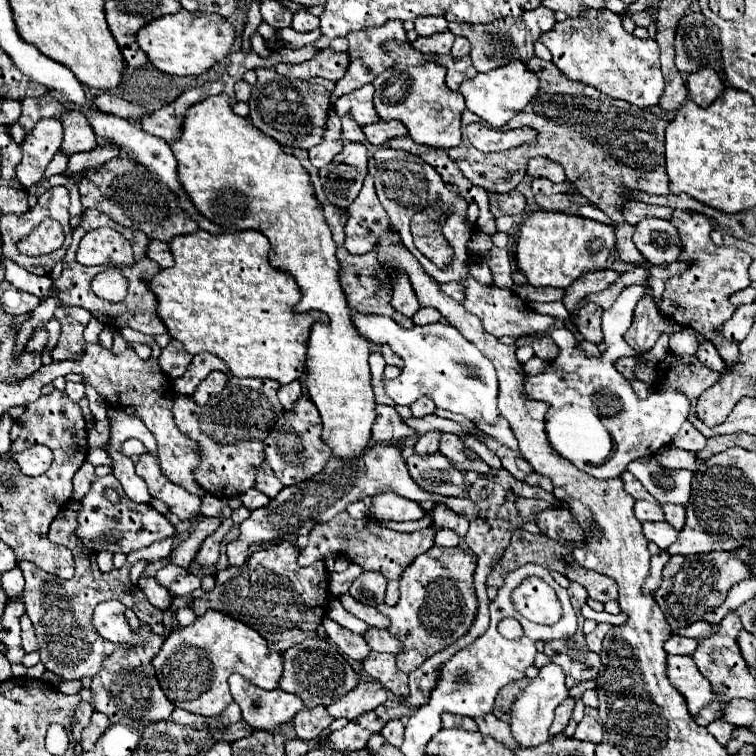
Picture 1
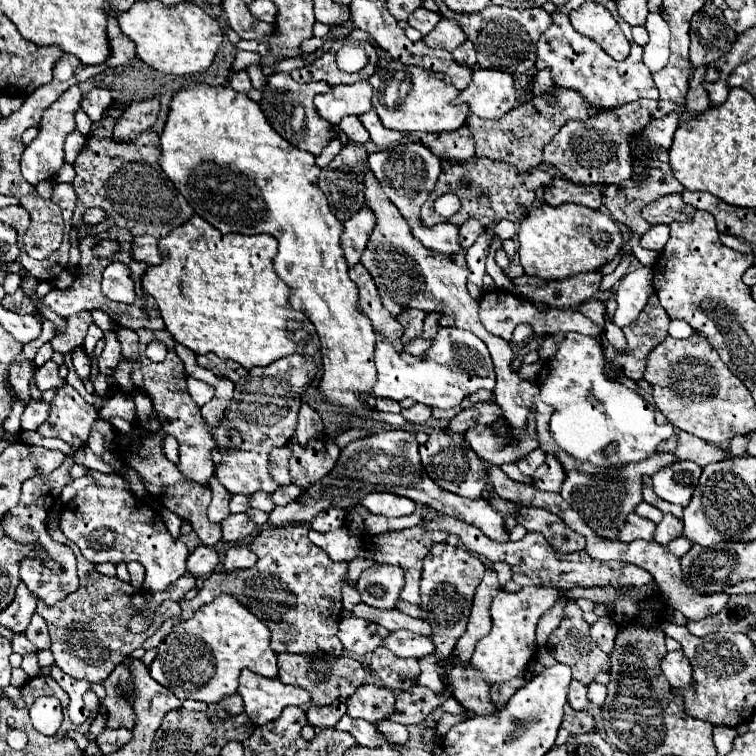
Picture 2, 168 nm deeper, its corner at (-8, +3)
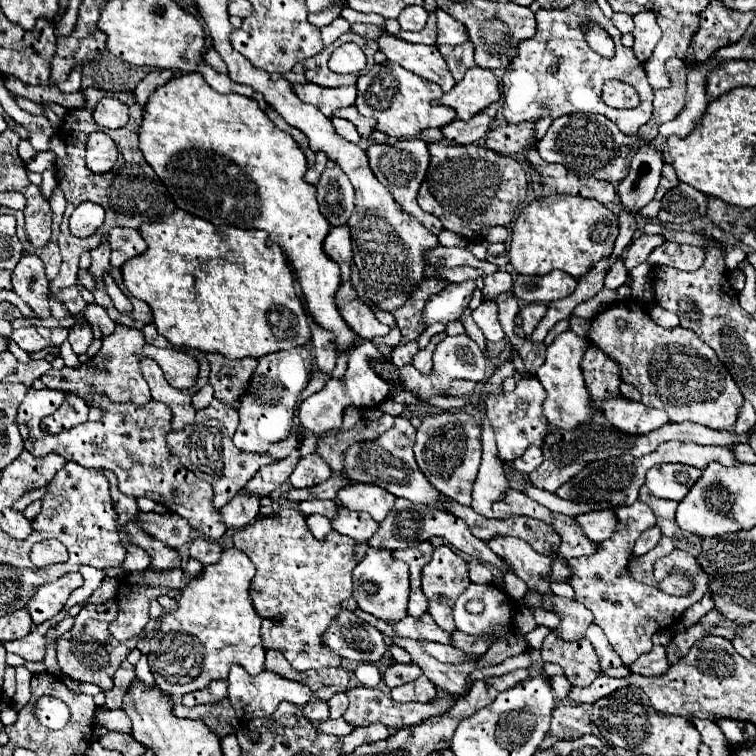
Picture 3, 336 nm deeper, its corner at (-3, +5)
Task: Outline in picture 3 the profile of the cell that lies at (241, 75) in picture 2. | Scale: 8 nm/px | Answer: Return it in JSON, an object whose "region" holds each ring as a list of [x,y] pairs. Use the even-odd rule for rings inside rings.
{"region":[[[210,48],[208,52],[206,52],[206,56],[204,56],[204,60],[206,60],[206,64],[210,64],[216,72],[220,72],[220,74],[226,74],[228,72],[228,68],[226,68],[226,62],[218,56],[218,52],[214,52],[214,48]]]}

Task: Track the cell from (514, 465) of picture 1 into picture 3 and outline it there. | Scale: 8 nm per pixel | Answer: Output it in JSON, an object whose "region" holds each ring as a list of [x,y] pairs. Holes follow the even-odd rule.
{"region":[[[530,446],[518,460],[512,462],[512,466],[522,472],[522,474],[530,474],[532,470],[536,470],[542,464],[542,450],[538,446]]]}

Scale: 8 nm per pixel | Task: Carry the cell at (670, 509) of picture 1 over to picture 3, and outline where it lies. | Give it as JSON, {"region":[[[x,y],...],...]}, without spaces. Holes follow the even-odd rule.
{"region":[[[658,526],[654,528],[648,528],[646,532],[642,532],[642,536],[636,540],[636,546],[634,546],[634,556],[642,556],[646,552],[650,552],[662,538],[662,530]]]}

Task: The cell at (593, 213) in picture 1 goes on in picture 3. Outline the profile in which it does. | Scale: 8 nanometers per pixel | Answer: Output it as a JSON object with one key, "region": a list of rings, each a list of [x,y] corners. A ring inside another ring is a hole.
{"region":[[[664,242],[648,256],[650,264],[666,264],[678,270],[696,270],[704,262],[704,250],[698,246],[682,246],[676,242]]]}

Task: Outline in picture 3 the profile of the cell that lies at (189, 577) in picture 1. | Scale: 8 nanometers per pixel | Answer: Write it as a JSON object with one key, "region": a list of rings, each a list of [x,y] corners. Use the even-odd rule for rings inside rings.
{"region":[[[174,568],[174,572],[134,572],[122,578],[120,582],[120,590],[118,590],[118,616],[116,620],[110,624],[110,634],[116,640],[130,640],[134,636],[138,636],[144,628],[144,624],[148,622],[148,612],[150,612],[150,598],[160,598],[164,594],[176,594],[182,588],[182,576],[184,572],[180,568]]]}

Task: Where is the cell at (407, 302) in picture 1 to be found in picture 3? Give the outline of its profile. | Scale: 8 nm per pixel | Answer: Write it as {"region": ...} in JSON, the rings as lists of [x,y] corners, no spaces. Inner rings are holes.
{"region":[[[416,340],[414,342],[408,342],[408,344],[398,344],[398,346],[392,348],[390,360],[392,360],[392,364],[398,364],[398,366],[410,364],[416,352],[418,352],[418,342]]]}

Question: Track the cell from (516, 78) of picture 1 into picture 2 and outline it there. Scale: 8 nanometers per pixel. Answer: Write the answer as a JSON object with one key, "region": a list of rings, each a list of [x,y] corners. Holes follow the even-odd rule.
{"region":[[[475,70],[471,84],[459,92],[453,104],[467,104],[479,118],[497,120],[515,108],[517,92],[513,88],[513,76],[499,70]]]}

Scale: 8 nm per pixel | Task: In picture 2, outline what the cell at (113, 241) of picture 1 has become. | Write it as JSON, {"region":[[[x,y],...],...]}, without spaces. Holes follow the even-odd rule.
{"region":[[[103,240],[103,242],[99,242],[99,244],[93,248],[93,254],[95,254],[95,256],[111,256],[111,254],[117,252],[117,248],[119,248],[117,242],[113,242],[113,240]]]}

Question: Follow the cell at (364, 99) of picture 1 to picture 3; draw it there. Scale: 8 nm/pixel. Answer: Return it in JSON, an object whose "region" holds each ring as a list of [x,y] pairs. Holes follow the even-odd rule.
{"region":[[[314,84],[294,86],[294,92],[300,96],[302,102],[316,106],[322,114],[332,116],[336,110],[352,106],[358,94],[356,86],[340,86],[340,88],[324,88]]]}

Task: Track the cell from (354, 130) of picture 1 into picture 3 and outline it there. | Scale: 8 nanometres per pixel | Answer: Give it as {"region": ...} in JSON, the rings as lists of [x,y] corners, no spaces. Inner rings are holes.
{"region":[[[332,118],[332,124],[334,124],[334,128],[336,128],[336,132],[342,136],[342,138],[346,138],[346,140],[350,140],[350,142],[360,142],[362,138],[358,136],[358,130],[354,128],[354,124],[350,124],[348,120],[344,120],[344,118]]]}

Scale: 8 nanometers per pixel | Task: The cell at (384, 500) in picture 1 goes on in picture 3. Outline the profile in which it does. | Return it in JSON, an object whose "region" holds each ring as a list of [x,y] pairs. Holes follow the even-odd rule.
{"region":[[[354,484],[346,486],[338,492],[342,506],[348,510],[358,510],[358,512],[368,512],[374,520],[384,520],[386,514],[394,508],[396,496],[386,492],[380,486],[368,486],[368,484]]]}

